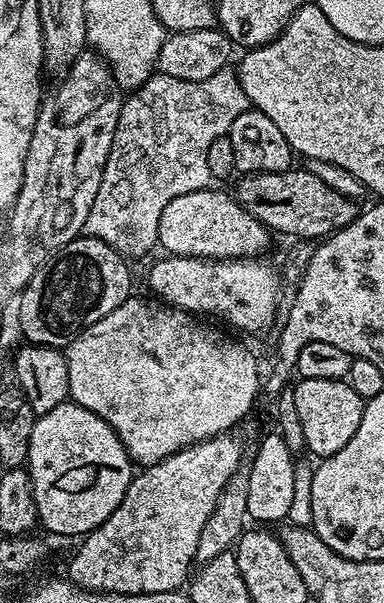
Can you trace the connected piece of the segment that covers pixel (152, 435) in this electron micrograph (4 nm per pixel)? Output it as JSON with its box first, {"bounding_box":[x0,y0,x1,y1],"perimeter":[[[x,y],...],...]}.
{"bounding_box":[66,299,259,466],"perimeter":[[[127,299],[117,310],[83,329],[66,345],[67,391],[74,403],[85,406],[85,410],[93,410],[93,414],[109,422],[132,461],[146,466],[234,429],[231,427],[255,402],[259,392],[259,368],[245,345],[198,324],[203,322],[192,313],[154,299],[135,299]]]}

